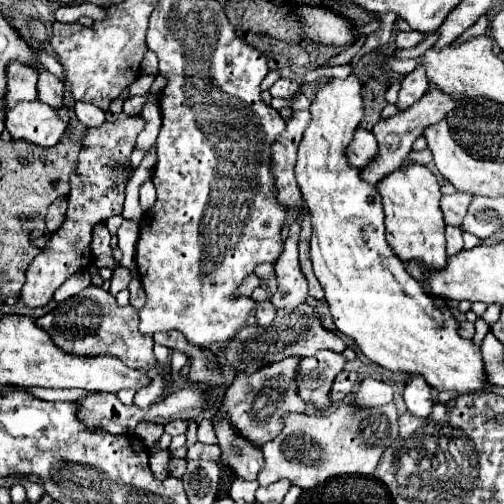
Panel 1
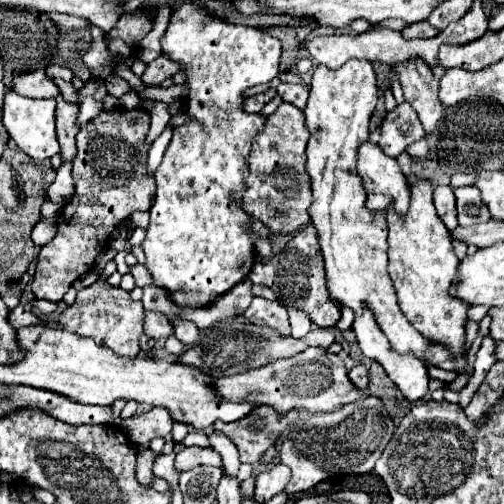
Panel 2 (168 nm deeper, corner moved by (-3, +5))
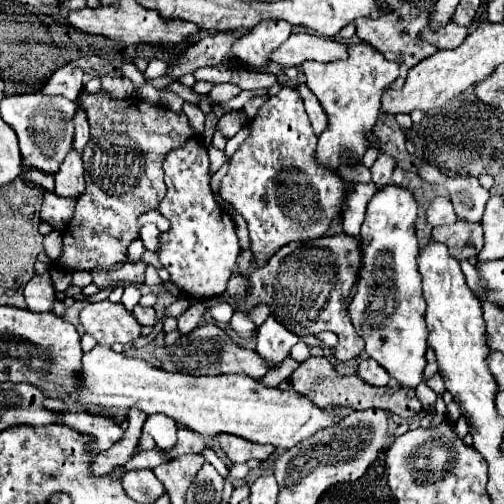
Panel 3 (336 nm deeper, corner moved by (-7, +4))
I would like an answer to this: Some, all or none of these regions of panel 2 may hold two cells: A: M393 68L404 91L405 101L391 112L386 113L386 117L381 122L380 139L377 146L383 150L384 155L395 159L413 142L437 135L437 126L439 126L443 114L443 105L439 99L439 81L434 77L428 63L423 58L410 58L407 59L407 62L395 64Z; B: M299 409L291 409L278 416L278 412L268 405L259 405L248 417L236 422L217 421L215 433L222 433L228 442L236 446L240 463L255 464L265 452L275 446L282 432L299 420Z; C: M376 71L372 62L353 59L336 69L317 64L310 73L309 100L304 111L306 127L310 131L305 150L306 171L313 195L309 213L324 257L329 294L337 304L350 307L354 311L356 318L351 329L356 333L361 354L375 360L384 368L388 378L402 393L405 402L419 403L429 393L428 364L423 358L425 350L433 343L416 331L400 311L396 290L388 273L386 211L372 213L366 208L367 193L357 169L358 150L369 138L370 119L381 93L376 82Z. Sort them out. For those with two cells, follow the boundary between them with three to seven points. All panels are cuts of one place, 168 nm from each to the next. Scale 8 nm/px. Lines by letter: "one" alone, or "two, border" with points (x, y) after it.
A: two, border (405, 101), (417, 114), (423, 130), (428, 136)
B: one
C: two, border (356, 315), (367, 306), (395, 351), (413, 352), (422, 360)

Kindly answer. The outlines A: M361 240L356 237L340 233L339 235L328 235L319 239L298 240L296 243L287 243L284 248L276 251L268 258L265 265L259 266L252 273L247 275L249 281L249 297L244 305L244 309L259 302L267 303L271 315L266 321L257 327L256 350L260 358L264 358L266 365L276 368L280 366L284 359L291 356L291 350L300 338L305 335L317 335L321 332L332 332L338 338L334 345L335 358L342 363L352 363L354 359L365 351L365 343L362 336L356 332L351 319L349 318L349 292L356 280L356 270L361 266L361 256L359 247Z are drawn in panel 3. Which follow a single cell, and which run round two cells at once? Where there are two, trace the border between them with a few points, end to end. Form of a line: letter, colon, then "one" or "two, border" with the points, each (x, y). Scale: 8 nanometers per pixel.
A: two, border (271, 315), (293, 333), (301, 337)

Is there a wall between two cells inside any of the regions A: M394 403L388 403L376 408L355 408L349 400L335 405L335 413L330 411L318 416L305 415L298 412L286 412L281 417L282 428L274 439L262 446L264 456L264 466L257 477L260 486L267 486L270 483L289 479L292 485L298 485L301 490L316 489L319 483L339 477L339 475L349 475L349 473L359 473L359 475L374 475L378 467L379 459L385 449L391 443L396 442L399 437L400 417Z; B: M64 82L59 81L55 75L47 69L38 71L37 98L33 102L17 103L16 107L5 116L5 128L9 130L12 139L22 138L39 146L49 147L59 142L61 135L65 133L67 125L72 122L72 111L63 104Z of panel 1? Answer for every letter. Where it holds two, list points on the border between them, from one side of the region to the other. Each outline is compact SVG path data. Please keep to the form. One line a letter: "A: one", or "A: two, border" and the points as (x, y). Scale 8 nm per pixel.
A: one
B: two, border (37, 100), (57, 108), (64, 106)

